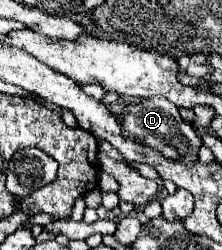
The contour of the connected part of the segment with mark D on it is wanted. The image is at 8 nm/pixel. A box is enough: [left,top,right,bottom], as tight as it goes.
[121,98,201,164]

